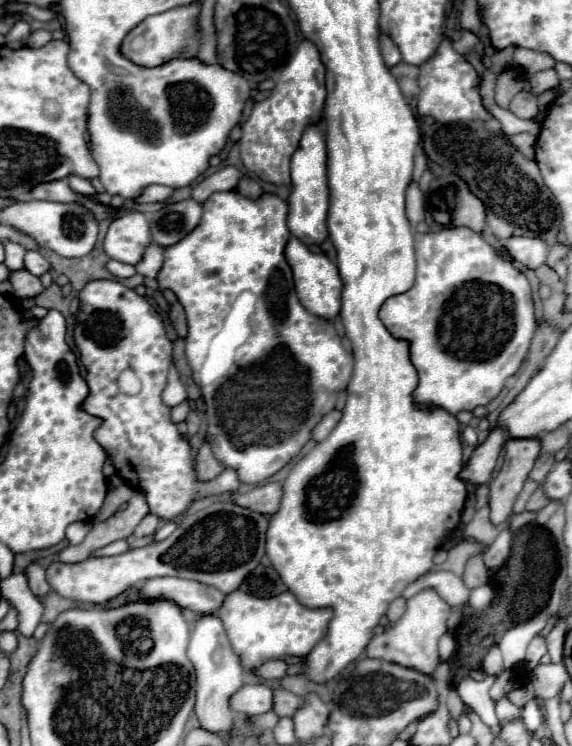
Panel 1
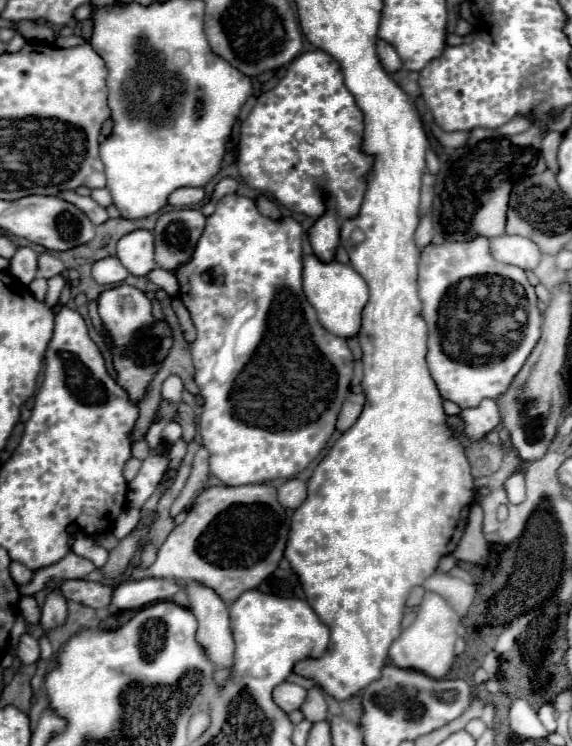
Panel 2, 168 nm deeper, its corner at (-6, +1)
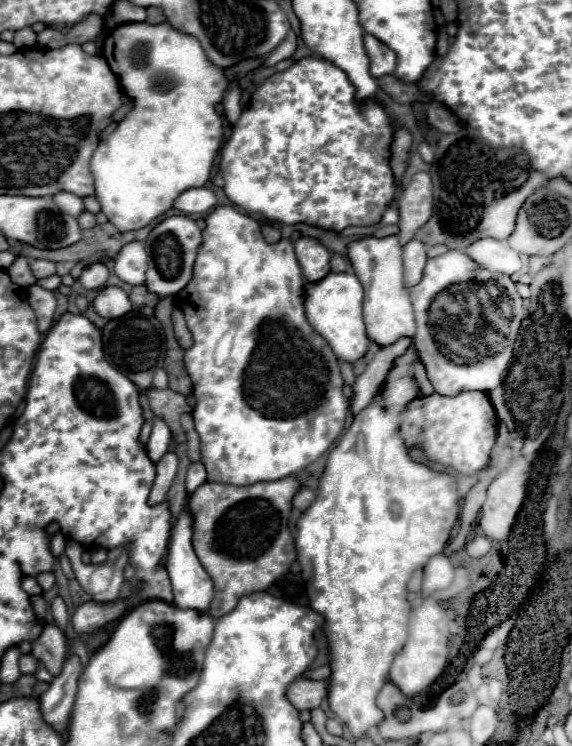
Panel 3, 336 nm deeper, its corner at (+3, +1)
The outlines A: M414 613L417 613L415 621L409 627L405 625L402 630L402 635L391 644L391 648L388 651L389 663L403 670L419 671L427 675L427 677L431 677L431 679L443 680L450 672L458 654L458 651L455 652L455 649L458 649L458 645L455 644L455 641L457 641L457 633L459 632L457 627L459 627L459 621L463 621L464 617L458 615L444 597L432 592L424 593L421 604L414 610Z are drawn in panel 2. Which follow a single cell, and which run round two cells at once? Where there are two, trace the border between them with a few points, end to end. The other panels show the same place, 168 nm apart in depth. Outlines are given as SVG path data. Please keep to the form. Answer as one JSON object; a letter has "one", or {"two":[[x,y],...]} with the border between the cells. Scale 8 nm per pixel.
{"A":"one"}

